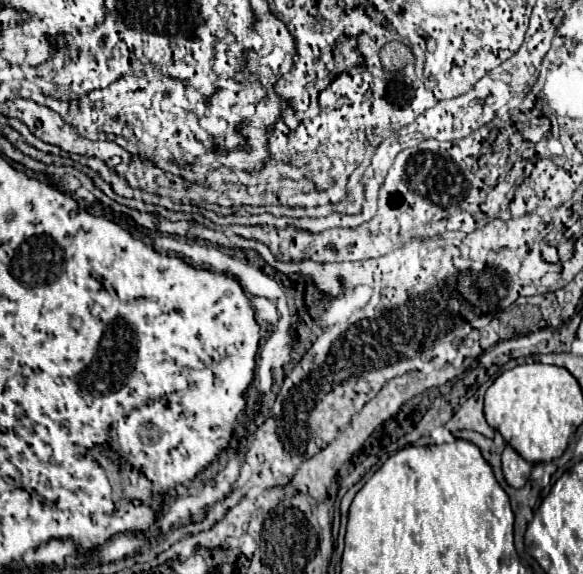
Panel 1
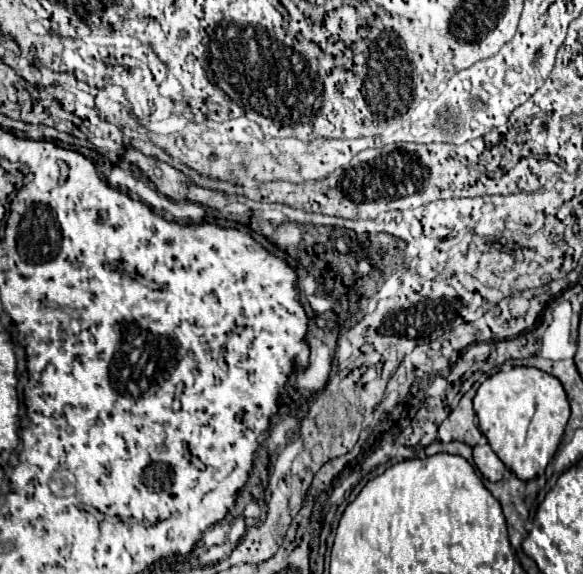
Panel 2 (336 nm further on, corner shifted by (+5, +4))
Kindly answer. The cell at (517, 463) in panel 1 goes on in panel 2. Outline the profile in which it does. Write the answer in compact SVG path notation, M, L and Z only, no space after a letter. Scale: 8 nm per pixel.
M476 445L472 457L474 457L476 467L488 481L498 481L506 473L506 465L496 457L496 453L490 449L490 445Z

